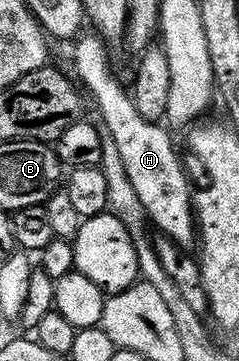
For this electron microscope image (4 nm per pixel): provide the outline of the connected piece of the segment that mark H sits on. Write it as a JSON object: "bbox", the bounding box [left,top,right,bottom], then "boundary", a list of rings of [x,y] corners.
{"bbox":[76,65,196,247],"boundary":[[[90,65],[90,77],[76,73],[77,80],[90,93],[108,131],[107,136],[116,143],[123,160],[124,171],[136,190],[142,209],[149,222],[160,229],[163,236],[183,247],[196,239],[196,222],[193,213],[192,185],[185,166],[177,157],[169,133],[159,122],[143,118],[135,107],[133,96],[122,87],[114,75],[112,65]]]}

